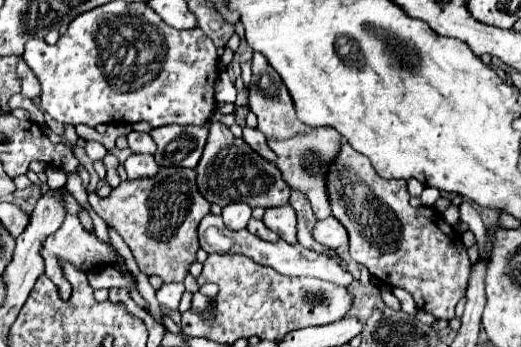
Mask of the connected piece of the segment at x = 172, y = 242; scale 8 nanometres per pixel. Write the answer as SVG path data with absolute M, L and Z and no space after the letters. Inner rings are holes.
M161 167L155 177L121 181L105 199L89 193L89 205L107 225L117 229L141 273L159 275L165 283L185 279L199 249L197 225L209 213L209 201L199 193L195 183L195 169Z

